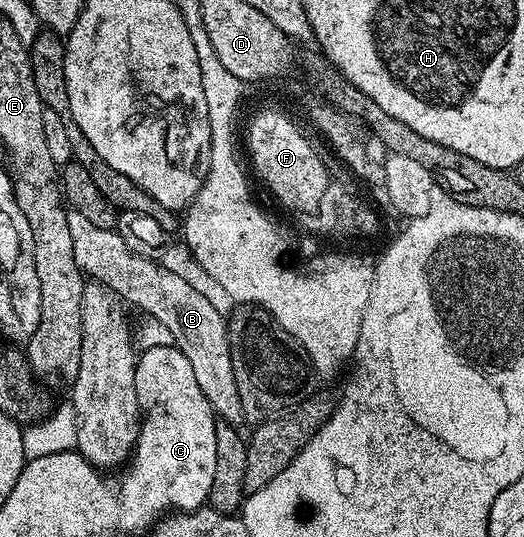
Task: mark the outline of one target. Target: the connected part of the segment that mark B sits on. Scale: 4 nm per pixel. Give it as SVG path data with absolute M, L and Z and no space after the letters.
M69 210L69 227L75 264L79 264L86 279L112 290L122 303L138 306L143 313L158 318L160 329L173 337L170 338L172 345L187 356L191 372L195 372L195 380L199 380L199 388L214 415L230 424L244 423L245 413L235 384L235 368L231 364L226 315L216 310L203 291L196 291L187 280L169 272L160 261L133 254L116 229L95 228L91 220L74 210Z

